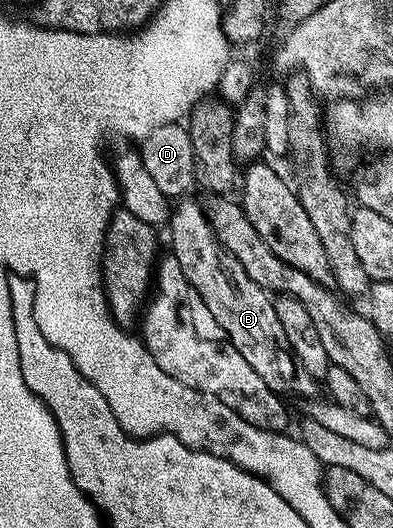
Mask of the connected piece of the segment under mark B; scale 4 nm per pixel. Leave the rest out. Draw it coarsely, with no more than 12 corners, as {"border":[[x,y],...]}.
{"border":[[202,203],[170,251],[207,316],[265,386],[302,393],[268,289],[216,240]]}

